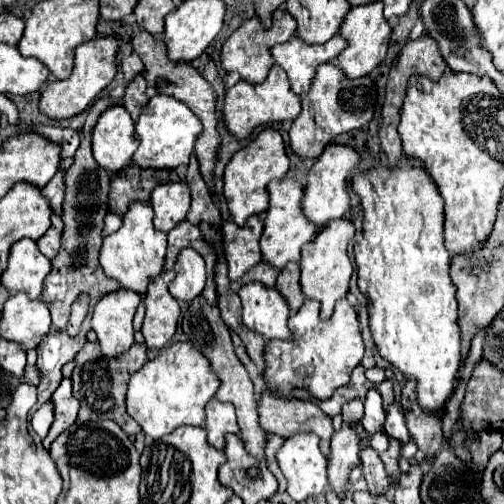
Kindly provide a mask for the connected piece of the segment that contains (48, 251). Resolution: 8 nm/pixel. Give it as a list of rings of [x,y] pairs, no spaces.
[[[52,215],[52,225],[50,225],[50,231],[46,231],[46,235],[44,235],[42,239],[38,239],[38,247],[40,247],[40,251],[42,251],[48,259],[54,259],[54,257],[58,255],[62,229],[64,229],[62,219],[60,219],[58,215]]]

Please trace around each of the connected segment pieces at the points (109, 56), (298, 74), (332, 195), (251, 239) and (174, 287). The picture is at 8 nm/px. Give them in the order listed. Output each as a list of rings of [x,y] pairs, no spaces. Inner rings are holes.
[[[108,35],[108,37],[96,37],[92,41],[86,41],[76,47],[76,61],[74,61],[74,71],[68,79],[62,81],[50,81],[46,89],[42,91],[40,99],[40,111],[44,111],[50,119],[70,119],[78,113],[82,113],[94,99],[96,95],[110,85],[110,81],[116,75],[116,53],[118,53],[120,37],[118,35]]]
[[[334,35],[334,39],[322,45],[308,45],[302,39],[294,37],[282,45],[276,45],[272,55],[274,61],[288,73],[292,91],[304,97],[312,87],[316,67],[334,61],[338,53],[346,49],[346,45],[348,43],[342,35]]]
[[[332,143],[322,151],[318,161],[308,173],[308,185],[304,191],[304,215],[318,227],[324,227],[330,219],[340,219],[350,209],[350,195],[348,195],[348,183],[352,177],[352,171],[358,167],[360,155],[348,147],[348,145],[336,145]]]
[[[252,215],[244,227],[228,221],[222,225],[224,231],[224,255],[230,267],[230,281],[236,283],[242,279],[254,265],[262,261],[260,253],[260,235],[264,223],[260,215]]]
[[[182,249],[176,259],[176,277],[170,283],[170,293],[178,301],[192,301],[196,295],[202,293],[204,281],[206,281],[206,269],[204,259],[194,249]]]

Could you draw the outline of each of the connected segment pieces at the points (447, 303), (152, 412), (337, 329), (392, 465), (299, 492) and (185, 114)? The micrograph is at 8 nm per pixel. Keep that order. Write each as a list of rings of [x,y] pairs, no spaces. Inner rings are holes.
[[[402,159],[402,163],[398,165],[398,169],[386,169],[386,167],[376,167],[370,169],[362,175],[354,177],[352,189],[360,195],[362,201],[362,209],[364,209],[364,233],[362,233],[362,241],[358,241],[354,245],[354,261],[358,265],[358,287],[364,293],[364,297],[368,299],[368,313],[370,313],[370,329],[372,329],[372,337],[378,349],[378,355],[382,359],[386,359],[388,363],[392,363],[400,373],[404,373],[406,379],[414,379],[418,383],[416,387],[416,399],[418,405],[424,411],[430,413],[440,413],[444,415],[446,411],[446,403],[454,393],[454,381],[462,363],[462,353],[460,353],[460,327],[458,327],[458,305],[456,305],[456,287],[450,281],[450,255],[444,247],[444,203],[442,197],[438,195],[438,187],[434,187],[434,183],[430,183],[430,175],[426,175],[426,171],[422,171],[422,167],[418,167],[416,161],[412,159]]]
[[[178,341],[162,349],[136,375],[132,375],[126,395],[130,417],[142,425],[152,439],[172,433],[180,425],[202,425],[204,407],[216,395],[220,379],[212,371],[210,361],[190,341]]]
[[[306,299],[300,311],[288,319],[288,329],[292,333],[290,341],[276,339],[266,343],[266,387],[284,397],[288,397],[296,387],[306,387],[306,391],[316,399],[330,399],[338,387],[350,381],[352,369],[360,365],[364,355],[356,309],[346,299],[340,299],[332,317],[324,321],[320,319],[320,305],[314,299]]]
[[[389,437],[389,447],[386,451],[380,454],[380,458],[384,463],[386,472],[392,479],[394,484],[399,482],[402,474],[399,468],[399,457],[403,444],[397,439]]]
[[[298,433],[288,437],[276,459],[288,481],[288,495],[294,501],[304,501],[326,491],[326,457],[318,447],[318,435]]]
[[[156,95],[146,105],[146,111],[142,111],[142,115],[136,123],[136,133],[140,139],[140,147],[136,149],[132,161],[138,163],[138,167],[142,167],[142,169],[148,169],[148,167],[178,169],[178,175],[184,177],[190,155],[194,151],[194,143],[196,143],[198,135],[202,133],[202,123],[182,101],[178,101],[170,95]]]

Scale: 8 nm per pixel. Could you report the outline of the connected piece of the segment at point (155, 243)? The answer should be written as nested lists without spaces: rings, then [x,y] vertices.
[[[148,201],[130,203],[126,215],[122,217],[122,227],[104,239],[102,251],[100,251],[100,265],[106,271],[106,275],[120,281],[122,287],[138,293],[144,293],[150,277],[158,275],[164,267],[166,233],[154,229],[152,215],[154,211]]]

